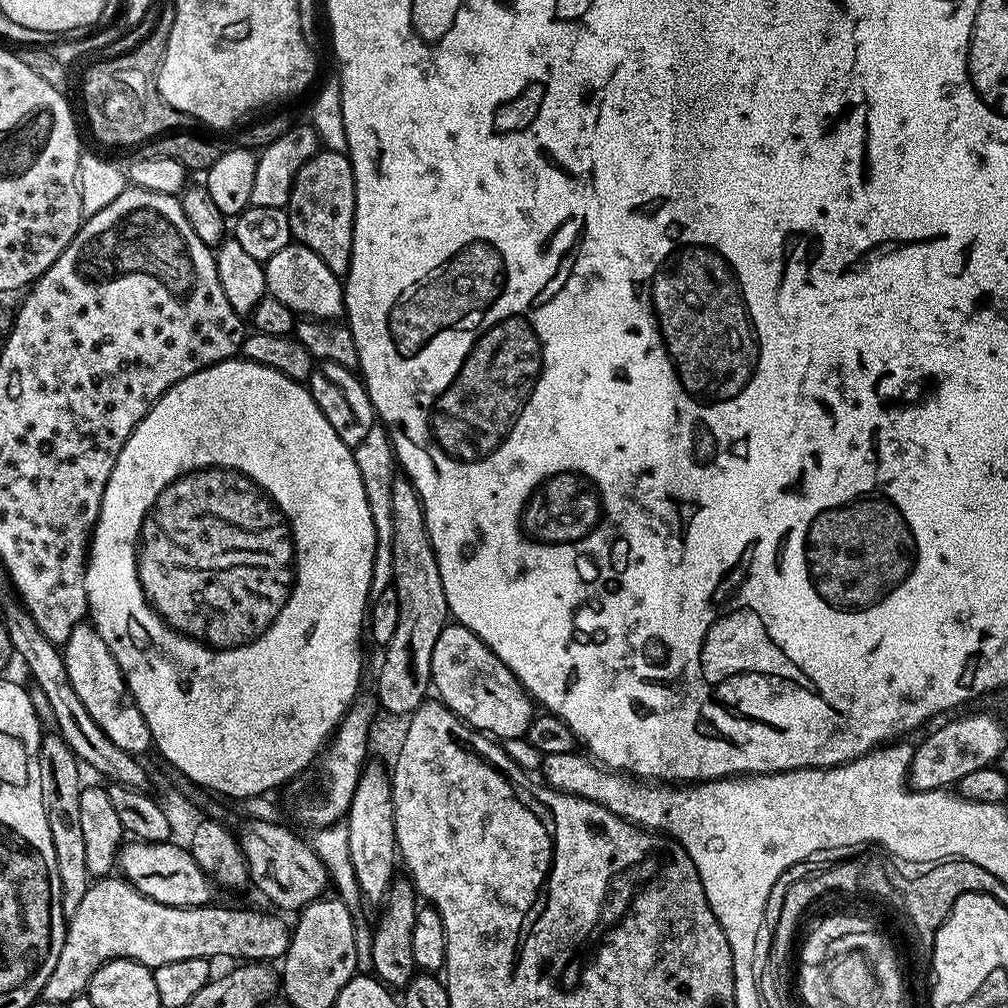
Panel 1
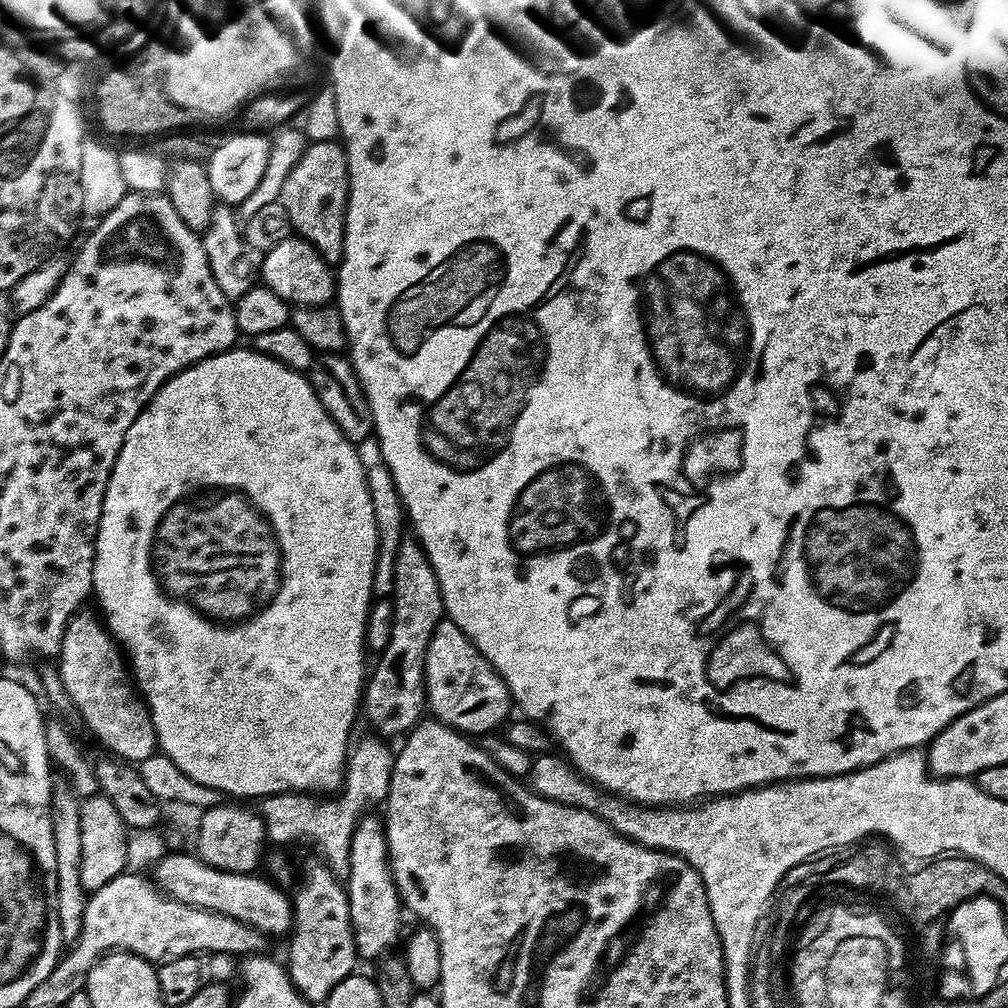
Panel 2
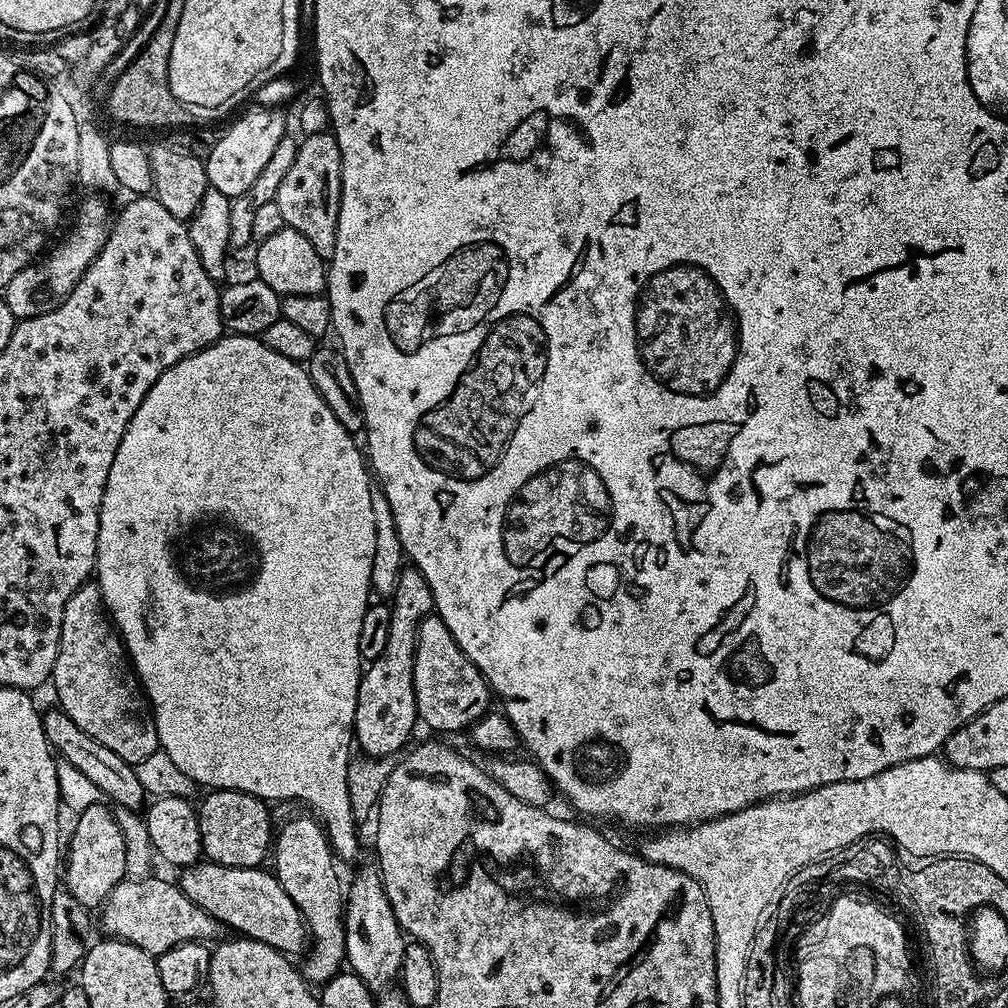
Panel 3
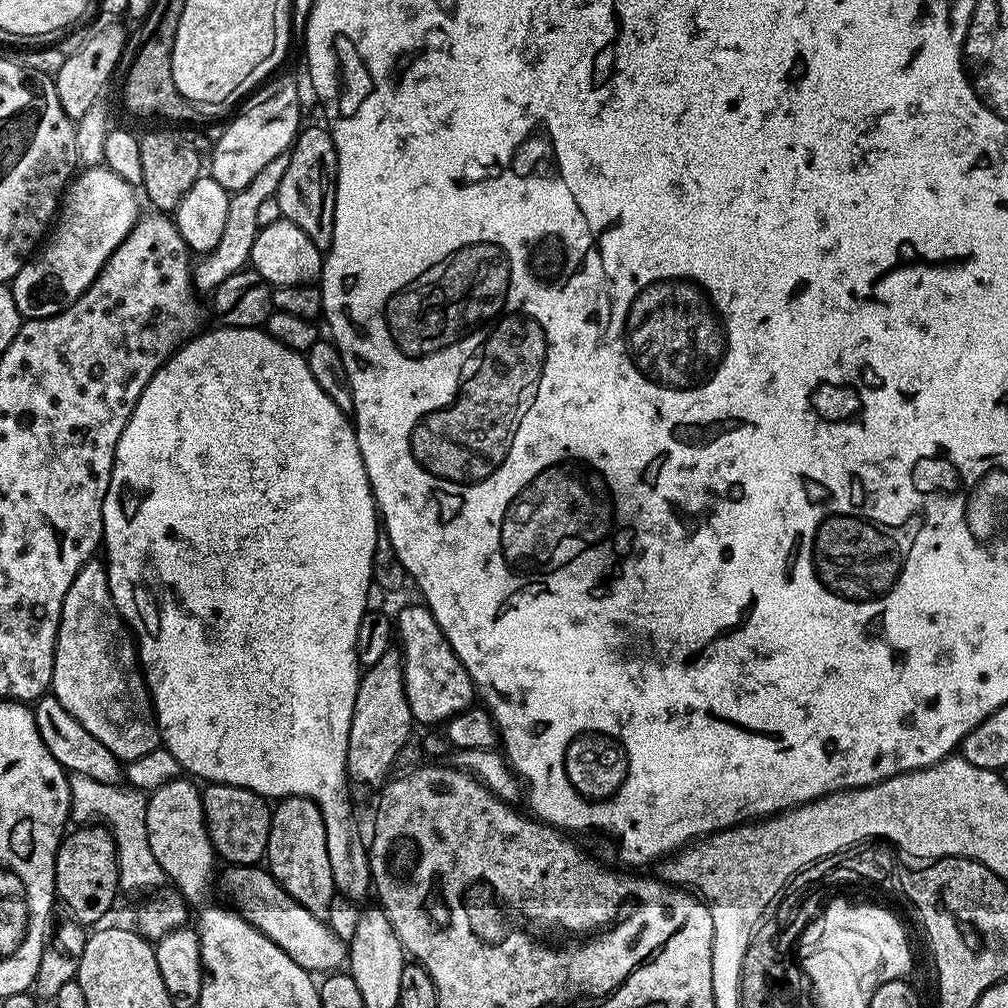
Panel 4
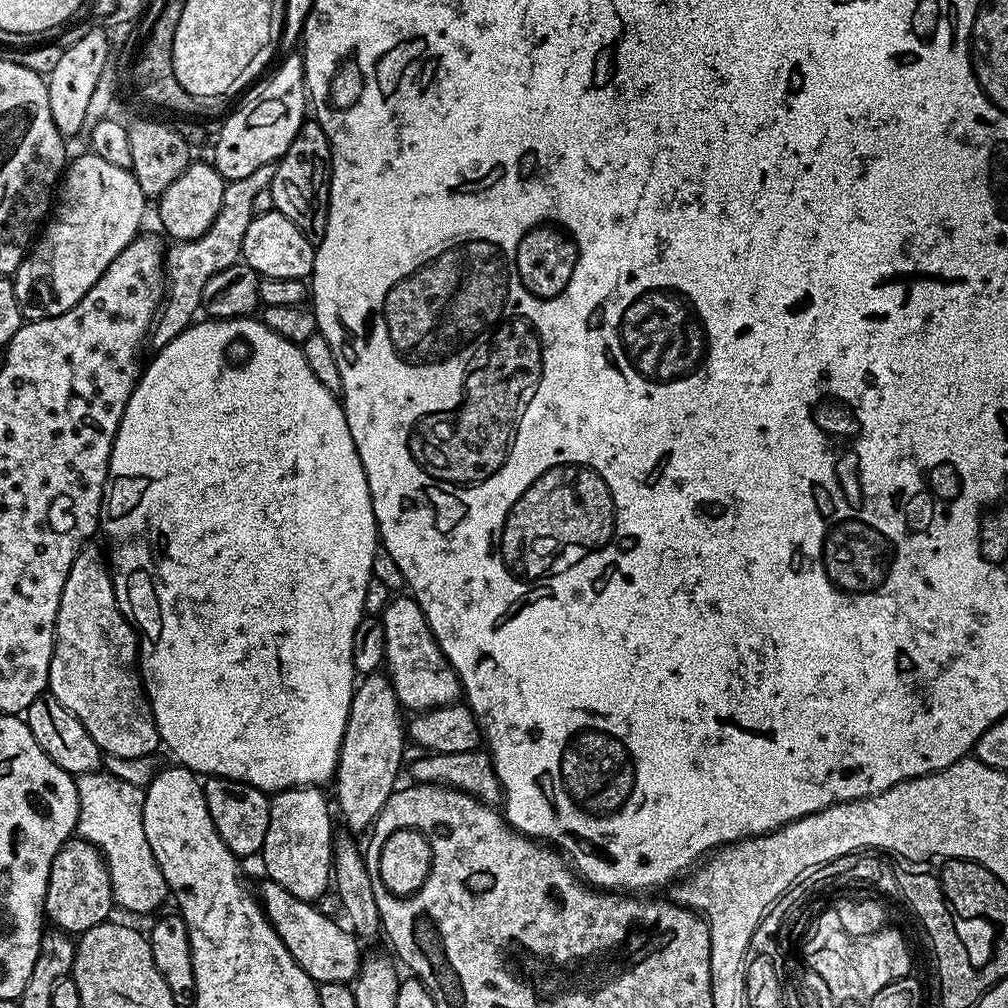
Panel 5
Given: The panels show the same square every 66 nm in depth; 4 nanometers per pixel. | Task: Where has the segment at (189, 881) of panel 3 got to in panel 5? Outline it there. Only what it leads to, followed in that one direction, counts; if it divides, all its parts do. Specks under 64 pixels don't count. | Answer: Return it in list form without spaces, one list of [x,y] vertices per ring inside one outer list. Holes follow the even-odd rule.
[[[267,878],[261,880],[260,892],[258,888],[260,907],[267,914],[278,938],[282,938],[294,962],[298,962],[298,966],[302,966],[302,970],[306,970],[306,974],[317,985],[326,982],[348,984],[355,981],[362,959],[361,941],[339,919],[331,920],[326,913],[319,912],[315,903],[294,898],[294,894],[290,894],[290,890],[286,890],[278,882]]]

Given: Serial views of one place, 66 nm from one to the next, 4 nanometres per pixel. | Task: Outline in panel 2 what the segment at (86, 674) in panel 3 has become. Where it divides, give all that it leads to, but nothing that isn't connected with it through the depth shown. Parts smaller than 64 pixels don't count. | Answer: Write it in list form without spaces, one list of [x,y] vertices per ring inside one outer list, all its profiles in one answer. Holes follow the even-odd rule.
[[[81,610],[68,620],[56,667],[77,717],[82,718],[111,755],[127,763],[139,764],[157,751],[156,731],[147,703],[137,692],[115,637],[97,615]]]

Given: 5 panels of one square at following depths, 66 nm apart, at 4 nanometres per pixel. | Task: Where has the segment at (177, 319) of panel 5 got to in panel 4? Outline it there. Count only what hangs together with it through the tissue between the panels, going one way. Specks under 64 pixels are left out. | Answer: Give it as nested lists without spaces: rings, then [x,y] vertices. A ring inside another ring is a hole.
[[[288,152],[278,154],[264,169],[257,174],[242,190],[231,193],[228,198],[228,213],[226,214],[226,226],[222,229],[222,238],[218,238],[218,246],[214,246],[212,252],[205,252],[195,261],[192,268],[192,282],[197,293],[206,292],[212,294],[224,279],[241,271],[249,263],[254,238],[260,233],[258,226],[258,205],[266,202],[266,198],[276,195],[278,186],[282,182],[282,174],[286,174],[286,166],[290,166]]]

